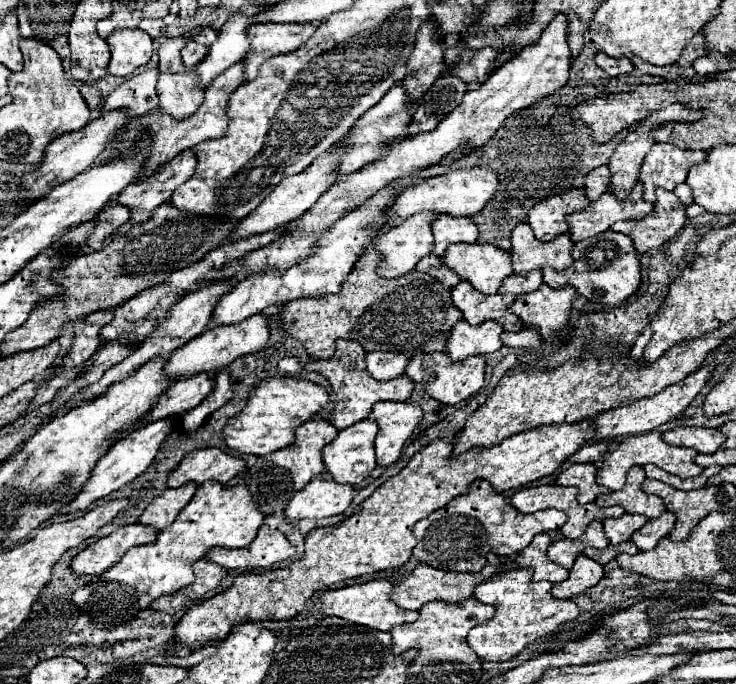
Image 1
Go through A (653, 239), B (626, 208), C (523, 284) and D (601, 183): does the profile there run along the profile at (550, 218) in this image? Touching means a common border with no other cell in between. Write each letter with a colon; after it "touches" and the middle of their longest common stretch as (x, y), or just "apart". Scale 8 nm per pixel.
A: apart
B: touches (574, 212)
C: apart
D: touches (586, 195)

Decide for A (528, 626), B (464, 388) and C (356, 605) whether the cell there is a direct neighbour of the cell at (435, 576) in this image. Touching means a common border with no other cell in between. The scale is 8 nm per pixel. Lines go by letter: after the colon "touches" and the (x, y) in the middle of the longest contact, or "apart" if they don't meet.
A: touches (483, 581)
B: apart
C: touches (397, 604)

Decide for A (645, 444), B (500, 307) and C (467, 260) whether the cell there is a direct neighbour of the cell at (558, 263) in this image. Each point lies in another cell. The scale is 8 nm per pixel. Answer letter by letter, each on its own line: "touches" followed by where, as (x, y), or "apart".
A: apart
B: apart
C: touches (511, 261)

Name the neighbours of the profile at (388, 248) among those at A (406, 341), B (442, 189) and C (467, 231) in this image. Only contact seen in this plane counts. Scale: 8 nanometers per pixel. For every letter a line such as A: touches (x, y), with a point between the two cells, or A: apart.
A: touches (380, 262)
B: touches (414, 214)
C: touches (432, 233)

